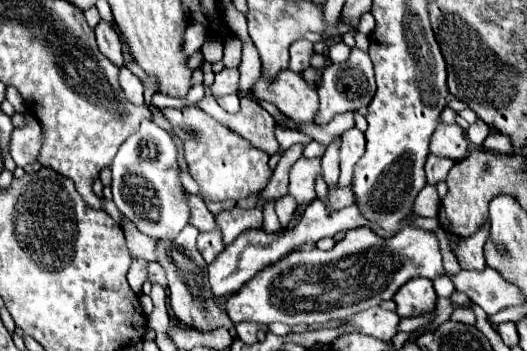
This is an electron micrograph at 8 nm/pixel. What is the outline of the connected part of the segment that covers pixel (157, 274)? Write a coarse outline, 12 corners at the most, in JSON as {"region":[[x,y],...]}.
{"region":[[150,262],[150,282],[168,286],[166,272],[158,262]]}

